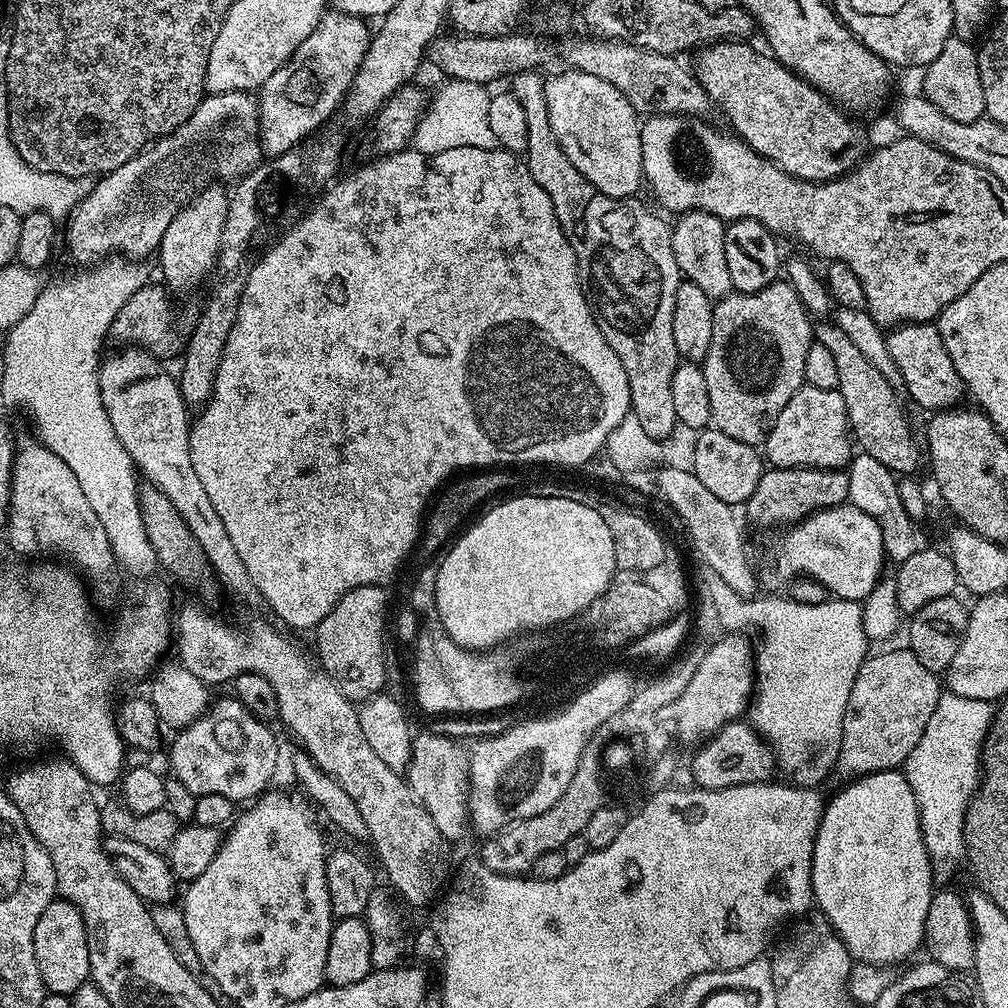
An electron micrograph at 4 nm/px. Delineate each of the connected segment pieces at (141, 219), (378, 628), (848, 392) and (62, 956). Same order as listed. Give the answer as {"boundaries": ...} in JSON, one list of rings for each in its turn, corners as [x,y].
{"boundaries":[[[[217,92],[205,95],[188,121],[178,130],[155,140],[140,152],[126,166],[102,176],[93,190],[73,209],[68,224],[68,248],[80,266],[92,266],[103,261],[111,252],[121,252],[124,258],[148,256],[159,249],[166,228],[197,191],[206,182],[235,181],[257,168],[262,160],[260,147],[260,110],[258,100],[252,92]]],[[[378,584],[350,590],[314,629],[315,655],[319,667],[335,680],[345,698],[353,702],[370,700],[385,691],[387,670],[383,648],[386,637],[384,623],[388,620],[388,596],[384,590]]],[[[820,322],[814,328],[815,343],[826,346],[838,369],[838,391],[846,402],[848,426],[863,455],[882,462],[895,474],[912,474],[922,460],[922,448],[916,445],[912,424],[904,413],[897,385],[882,378],[880,371],[854,346],[854,341],[834,322]]],[[[55,899],[46,910],[42,910],[42,918],[38,918],[38,926],[34,926],[34,958],[38,962],[38,974],[42,974],[42,982],[48,992],[71,996],[82,985],[90,980],[90,950],[86,926],[82,922],[82,914],[69,900]]]]}

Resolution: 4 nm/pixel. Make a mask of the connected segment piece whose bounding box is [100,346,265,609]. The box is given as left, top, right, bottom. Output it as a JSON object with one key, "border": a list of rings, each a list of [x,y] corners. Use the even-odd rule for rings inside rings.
{"border":[[[124,346],[116,351],[120,352],[114,353],[109,360],[107,357],[100,365],[100,389],[102,404],[106,406],[118,442],[126,446],[126,454],[130,454],[139,475],[147,483],[155,484],[159,492],[170,498],[174,510],[182,514],[182,520],[190,526],[190,534],[194,534],[198,546],[202,546],[210,566],[216,571],[220,588],[233,592],[252,608],[263,609],[262,594],[258,594],[258,586],[254,586],[250,574],[246,574],[246,566],[230,543],[226,526],[222,526],[222,518],[218,518],[218,510],[214,510],[194,471],[194,462],[190,462],[190,409],[182,398],[177,377],[173,373],[171,376],[160,365],[163,363],[143,348]]]}

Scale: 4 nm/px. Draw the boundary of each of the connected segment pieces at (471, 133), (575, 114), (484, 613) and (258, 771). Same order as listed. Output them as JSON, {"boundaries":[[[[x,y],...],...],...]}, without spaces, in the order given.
{"boundaries":[[[[449,79],[431,97],[414,137],[415,151],[433,156],[454,146],[497,147],[494,130],[490,130],[490,92],[483,84]]],[[[567,70],[560,72],[546,83],[546,106],[550,110],[550,126],[554,126],[554,138],[562,146],[566,158],[595,186],[603,196],[627,200],[635,197],[645,183],[642,166],[642,138],[640,137],[641,117],[618,86],[598,78],[594,74]]],[[[513,495],[503,502],[497,503],[491,514],[486,514],[483,522],[478,522],[475,530],[470,530],[470,535],[462,540],[458,546],[454,546],[449,553],[444,554],[445,561],[438,565],[438,578],[436,579],[436,609],[440,615],[442,626],[446,634],[458,645],[459,648],[471,650],[485,650],[509,643],[513,638],[519,637],[519,632],[525,634],[535,633],[535,628],[552,630],[555,624],[563,620],[572,622],[577,619],[581,612],[595,600],[599,600],[608,588],[613,576],[618,569],[614,558],[614,538],[610,538],[610,526],[606,526],[602,517],[590,506],[582,502],[570,501],[568,498],[534,497]]],[[[219,700],[209,707],[202,719],[175,733],[176,741],[168,752],[171,775],[195,796],[223,794],[237,802],[251,801],[271,785],[268,783],[276,772],[280,748],[275,734],[268,729],[271,727],[250,714],[240,700]]]]}

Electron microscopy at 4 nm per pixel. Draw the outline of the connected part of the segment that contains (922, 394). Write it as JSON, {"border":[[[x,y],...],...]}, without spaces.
{"border":[[[935,323],[901,324],[887,333],[890,358],[900,371],[900,381],[908,390],[909,396],[920,408],[931,410],[952,410],[960,400],[962,385],[958,370],[954,370],[954,362],[950,362],[950,354],[946,354],[946,346],[942,346],[942,334],[938,334]]]}

